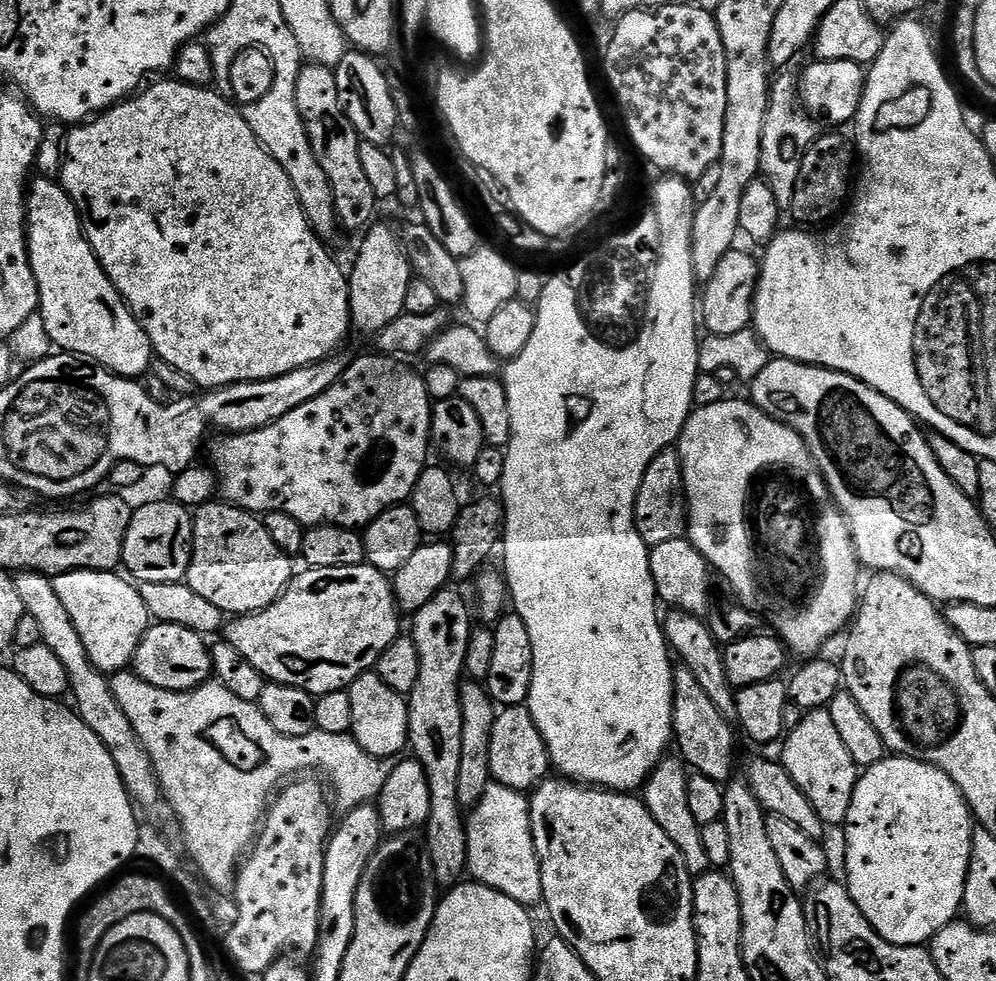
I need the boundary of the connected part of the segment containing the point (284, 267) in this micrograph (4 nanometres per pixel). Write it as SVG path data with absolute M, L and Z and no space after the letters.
M175 78L150 84L139 94L125 98L104 109L95 118L73 127L76 129L64 144L64 165L60 168L58 180L78 210L88 245L94 250L117 294L144 327L153 353L189 376L196 386L204 390L225 388L227 384L245 384L247 380L269 380L333 355L352 328L348 276L328 253L329 245L310 226L298 202L298 194L294 194L294 186L290 186L290 178L286 178L286 170L282 170L279 162L264 149L262 142L258 142L243 111L235 108L219 91L211 87L190 86Z

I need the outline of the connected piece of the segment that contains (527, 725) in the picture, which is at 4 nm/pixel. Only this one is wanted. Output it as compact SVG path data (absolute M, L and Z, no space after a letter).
M519 704L497 711L490 734L490 774L495 783L525 794L549 779L548 747L527 706Z

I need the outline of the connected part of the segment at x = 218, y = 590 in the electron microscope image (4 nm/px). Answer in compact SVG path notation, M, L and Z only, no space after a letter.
M209 502L195 509L192 517L192 561L188 567L186 582L190 590L202 594L202 598L214 602L218 610L229 617L248 616L252 612L261 612L270 606L288 589L288 583L294 575L293 557L286 553L270 538L263 519L255 512L248 512L236 504L227 502Z

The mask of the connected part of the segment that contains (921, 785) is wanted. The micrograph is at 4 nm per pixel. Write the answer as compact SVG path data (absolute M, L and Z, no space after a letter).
M885 755L882 762L863 769L857 779L843 827L848 893L883 940L907 948L924 946L961 915L974 817L958 786L945 772L909 756Z

